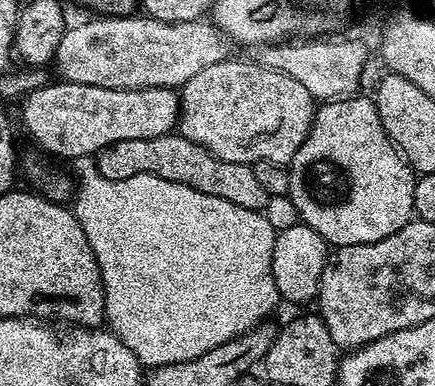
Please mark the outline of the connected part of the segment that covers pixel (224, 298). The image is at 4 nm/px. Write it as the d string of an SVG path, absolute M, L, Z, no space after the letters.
M84 158L79 161L79 164L80 177L77 178L76 184L74 180L74 192L76 188L76 204L74 203L74 211L78 218L78 222L82 226L82 230L86 234L86 238L90 242L90 250L94 250L94 258L98 262L100 273L102 274L102 286L104 287L104 319L110 331L126 346L130 346L130 350L139 358L141 365L147 366L149 369L154 369L157 368L159 364L190 362L202 354L206 354L206 350L214 350L214 346L222 346L222 342L230 342L234 338L246 334L251 328L255 328L258 324L265 323L265 321L271 317L268 315L275 310L276 304L279 305L281 303L280 295L278 294L278 286L274 286L274 274L272 273L272 255L274 254L276 232L270 226L270 222L266 222L263 212L242 210L242 206L234 206L234 202L226 202L226 198L214 198L214 194L202 194L202 190L194 190L190 186L182 186L178 182L170 182L166 178L158 178L154 174L134 174L134 178L111 180L110 178L102 178L102 174L96 169L95 159Z

